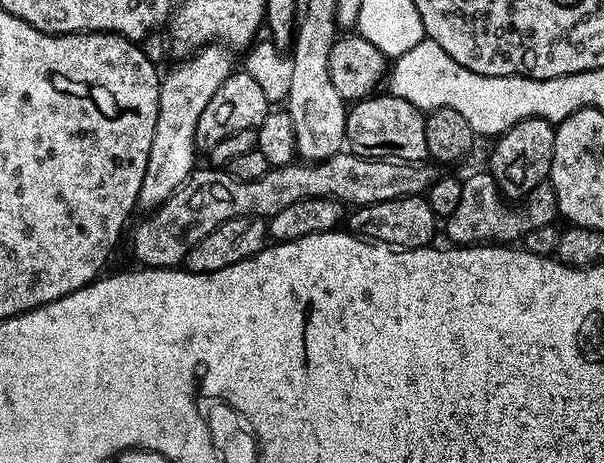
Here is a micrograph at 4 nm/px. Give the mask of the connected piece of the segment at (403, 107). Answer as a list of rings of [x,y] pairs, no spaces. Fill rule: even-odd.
[[[378,92],[353,103],[347,109],[345,145],[349,153],[365,158],[393,158],[396,162],[422,164],[428,158],[428,136],[424,136],[425,127],[426,114],[423,111],[392,93]]]

